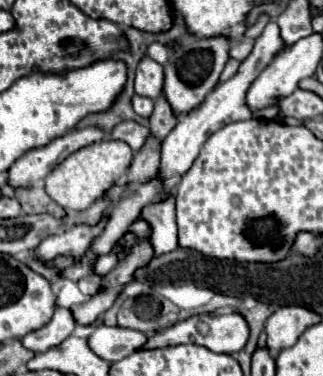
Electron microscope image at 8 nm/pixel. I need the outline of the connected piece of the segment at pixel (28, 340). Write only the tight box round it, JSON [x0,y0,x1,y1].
[22,307,76,353]

